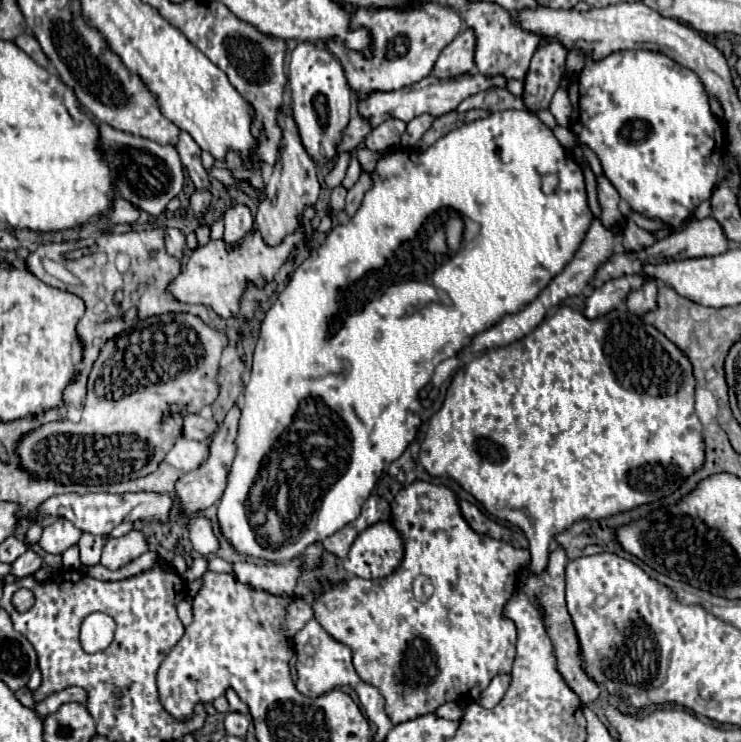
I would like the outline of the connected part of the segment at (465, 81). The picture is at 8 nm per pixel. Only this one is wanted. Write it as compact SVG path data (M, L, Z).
M473 70L473 72L467 72L467 74L461 74L461 76L455 76L455 78L449 78L449 80L443 80L443 78L437 78L433 74L425 76L423 80L411 84L411 86L405 86L405 88L399 88L399 90L391 90L391 92L371 92L367 94L363 100L357 100L357 110L359 114L371 124L371 128L375 128L377 124L385 122L387 118L399 118L403 122L409 122L421 114L431 114L431 116L441 116L441 114L447 114L447 112L453 112L465 98L477 94L477 92L483 92L487 90L489 86L505 86L505 78L503 76L481 76L481 72Z

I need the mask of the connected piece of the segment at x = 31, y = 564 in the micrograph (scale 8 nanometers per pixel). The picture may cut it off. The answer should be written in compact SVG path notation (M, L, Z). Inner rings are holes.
M27 550L23 556L19 556L19 558L13 562L13 566L11 566L11 568L13 568L11 574L19 576L19 578L31 576L31 574L37 572L37 568L41 568L41 564L43 564L43 558L41 558L37 552ZM37 564L39 564L39 566L37 566Z

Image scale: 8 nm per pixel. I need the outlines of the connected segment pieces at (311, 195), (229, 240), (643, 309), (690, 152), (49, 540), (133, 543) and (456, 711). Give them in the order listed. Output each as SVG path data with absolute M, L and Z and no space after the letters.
M283 104L277 116L277 124L281 128L281 146L277 152L277 162L273 166L273 174L267 182L267 190L265 190L265 198L259 204L255 222L257 222L257 230L263 238L263 242L267 246L277 246L281 244L281 240L287 234L293 234L301 228L301 216L303 210L311 204L317 202L319 196L319 182L317 182L317 170L315 170L315 162L311 160L311 156L307 154L301 136L297 132L297 124L289 112L289 108Z
M235 204L233 208L229 208L225 212L225 246L227 248L233 248L237 242L241 242L249 232L251 232L251 224L253 224L253 218L251 218L251 212L247 206L243 204Z
M649 280L639 290L631 292L627 296L627 308L629 308L629 312L633 312L637 316L643 316L643 314L655 310L657 308L657 282Z
M621 50L621 52L611 52L609 56L601 58L601 60L593 60L591 56L587 58L583 70L569 82L569 98L573 102L573 114L571 114L571 130L575 132L577 140L585 146L589 146L597 158L601 160L603 172L609 178L609 182L617 188L619 196L639 214L647 216L647 218L657 218L669 226L679 226L701 202L705 202L711 192L713 186L717 182L717 174L719 174L719 164L721 164L721 152L725 146L725 136L723 136L723 128L715 122L711 110L709 110L709 96L705 92L705 88L699 84L701 80L697 80L695 72L689 72L689 68L683 68L681 64L677 64L675 60L671 60L669 56L665 56L663 52L651 52L651 50Z
M57 520L43 530L39 546L49 554L63 554L69 546L79 542L81 534L83 532L69 524L69 520Z
M131 530L129 534L125 534L121 538L109 538L107 540L107 544L103 546L101 564L109 570L119 570L127 562L141 556L145 550L147 550L145 536L137 530Z
M447 702L447 704L437 708L437 714L441 718L447 718L447 720L459 720L461 718L461 708L457 704L453 704L453 702Z

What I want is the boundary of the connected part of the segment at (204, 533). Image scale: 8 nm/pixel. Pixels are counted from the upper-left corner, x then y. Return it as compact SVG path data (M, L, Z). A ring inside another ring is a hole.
M189 516L187 518L187 530L189 540L193 544L193 550L197 550L203 556L209 556L219 550L219 540L213 534L213 524L205 516Z

